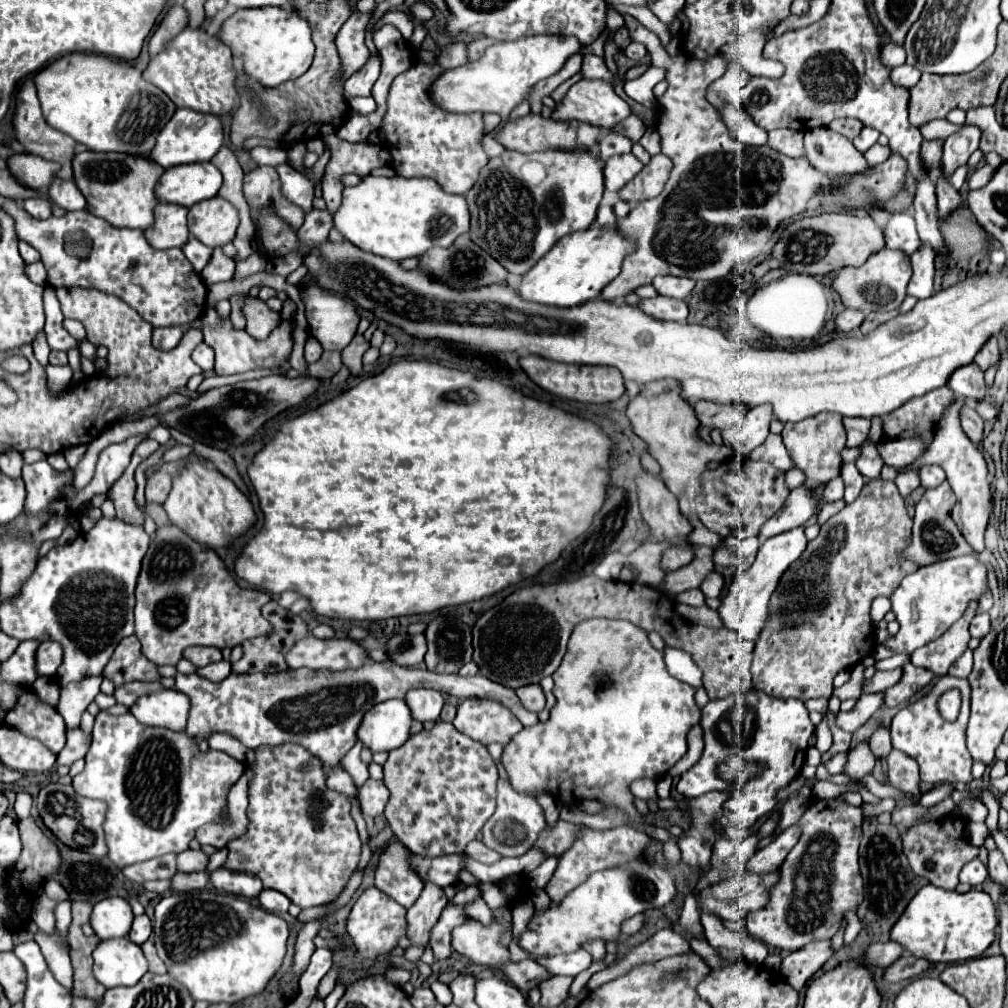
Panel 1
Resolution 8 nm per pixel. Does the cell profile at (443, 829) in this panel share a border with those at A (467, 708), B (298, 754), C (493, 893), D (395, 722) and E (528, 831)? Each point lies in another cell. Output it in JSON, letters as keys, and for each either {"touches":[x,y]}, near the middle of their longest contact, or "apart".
{"A":{"touches":[467,735]},"B":"apart","C":"apart","D":{"touches":[400,745]},"E":{"touches":[494,809]}}

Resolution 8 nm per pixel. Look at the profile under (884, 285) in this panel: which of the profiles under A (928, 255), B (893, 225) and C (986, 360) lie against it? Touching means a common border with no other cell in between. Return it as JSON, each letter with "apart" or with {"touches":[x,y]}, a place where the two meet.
{"A":{"touches":[911,274]},"B":{"touches":[897,249]},"C":"apart"}

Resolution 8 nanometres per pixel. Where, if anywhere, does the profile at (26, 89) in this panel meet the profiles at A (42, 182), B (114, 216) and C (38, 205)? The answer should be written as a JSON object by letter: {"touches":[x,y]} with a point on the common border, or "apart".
{"A":{"touches":[47,159]},"B":{"touches":[71,165]},"C":"apart"}

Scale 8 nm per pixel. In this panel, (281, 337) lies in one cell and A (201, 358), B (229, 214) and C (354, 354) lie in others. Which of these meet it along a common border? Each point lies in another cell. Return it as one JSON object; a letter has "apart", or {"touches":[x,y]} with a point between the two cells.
{"A":{"touches":[214,354]},"B":"apart","C":"apart"}

